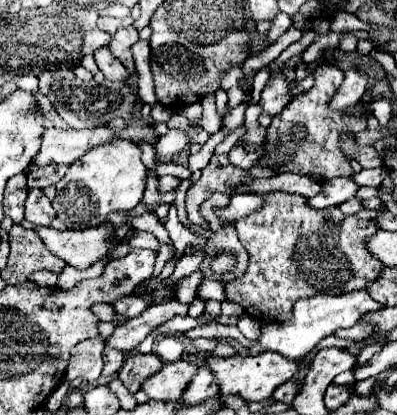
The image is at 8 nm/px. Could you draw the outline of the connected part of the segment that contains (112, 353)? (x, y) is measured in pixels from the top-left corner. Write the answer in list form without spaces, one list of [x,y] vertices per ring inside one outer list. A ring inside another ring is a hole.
[[[104,349],[104,369],[102,369],[102,375],[104,375],[104,377],[110,377],[110,375],[118,373],[118,369],[122,367],[122,363],[124,363],[122,351]]]

